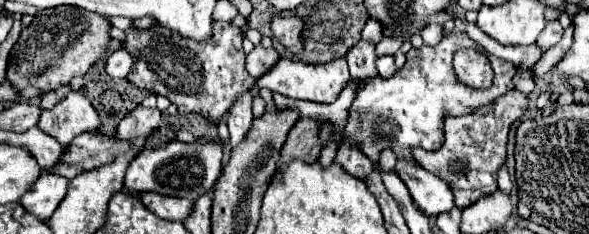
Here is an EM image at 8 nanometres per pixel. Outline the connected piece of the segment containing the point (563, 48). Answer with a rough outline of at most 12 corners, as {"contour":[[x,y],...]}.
{"contour":[[573,22],[563,40],[541,56],[531,72],[545,76],[563,60],[573,42]]}

